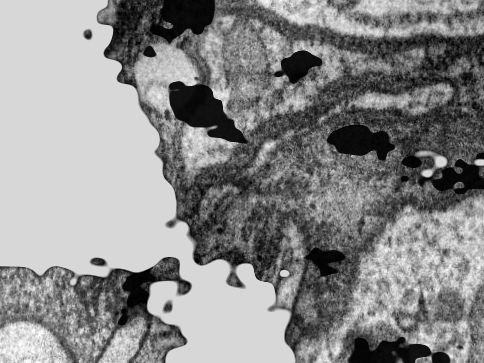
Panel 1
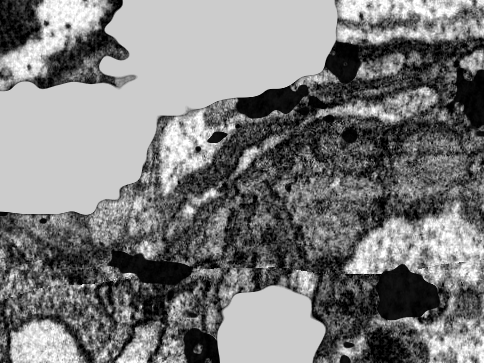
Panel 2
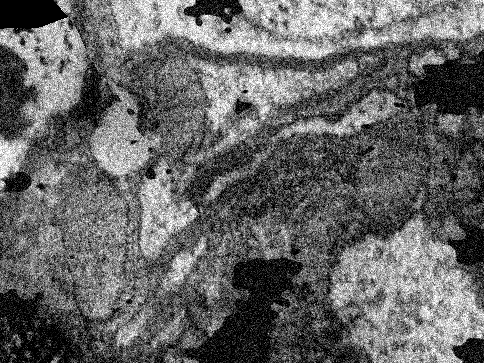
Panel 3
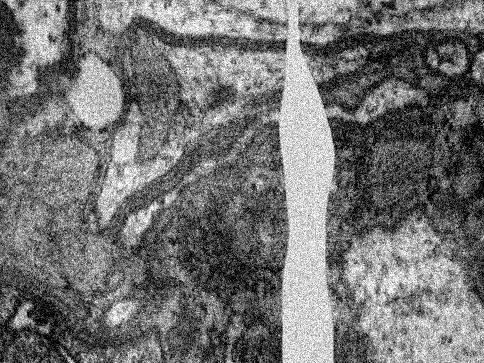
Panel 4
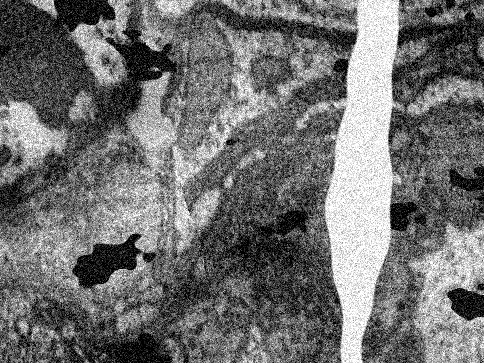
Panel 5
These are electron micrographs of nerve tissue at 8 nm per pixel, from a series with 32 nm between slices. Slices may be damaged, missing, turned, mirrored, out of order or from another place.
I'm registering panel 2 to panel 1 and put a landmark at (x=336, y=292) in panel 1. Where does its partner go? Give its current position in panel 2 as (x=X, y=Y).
(x=356, y=289)

